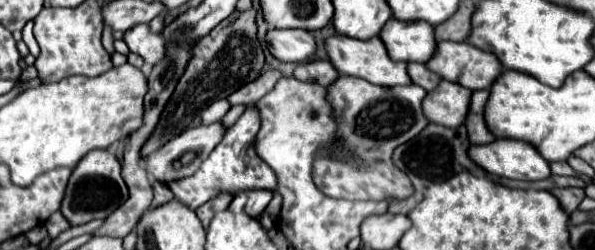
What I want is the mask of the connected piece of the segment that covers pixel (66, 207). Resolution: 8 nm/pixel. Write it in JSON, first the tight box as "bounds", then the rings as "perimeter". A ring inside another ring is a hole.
{"bounds":[60,150,128,226],"perimeter":[[[92,150],[72,170],[72,176],[64,192],[64,200],[60,204],[60,212],[72,226],[78,226],[90,220],[104,220],[120,204],[124,204],[126,198],[128,198],[128,188],[120,176],[118,158],[110,150]]]}

